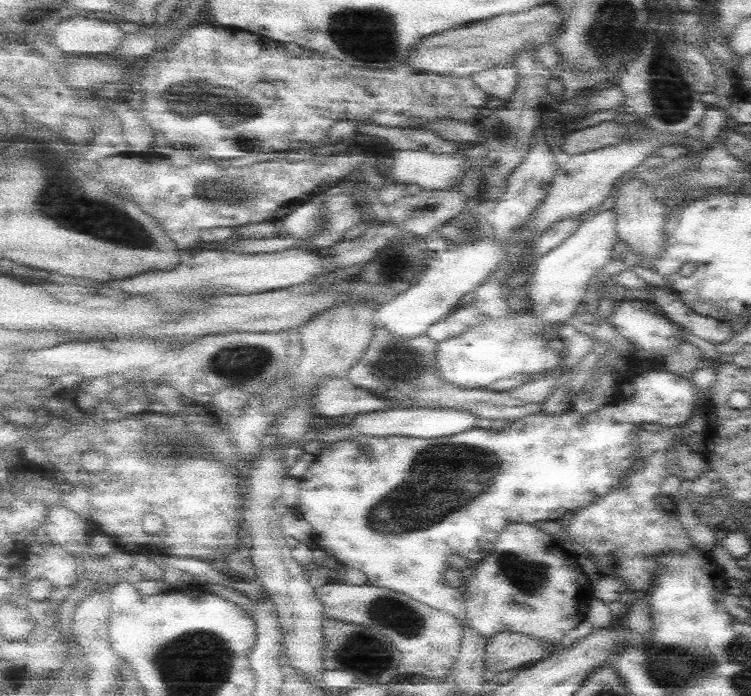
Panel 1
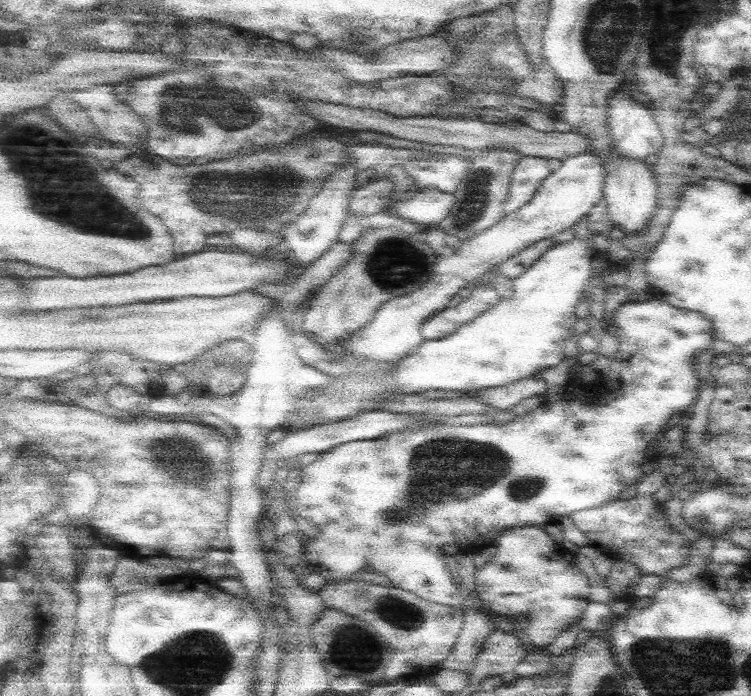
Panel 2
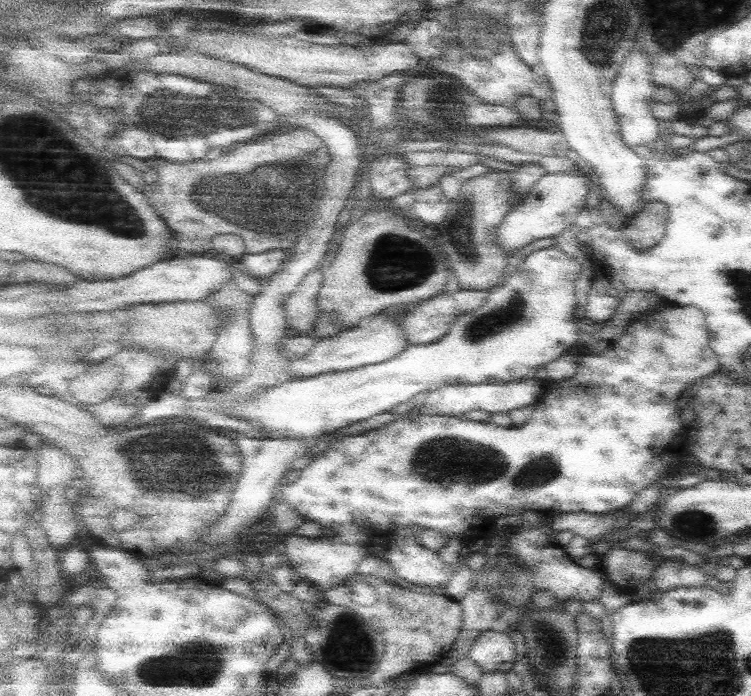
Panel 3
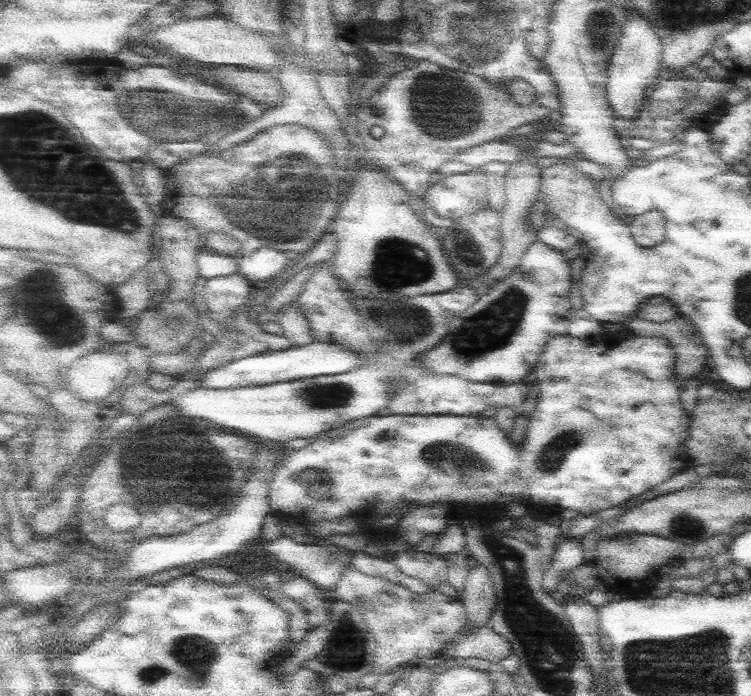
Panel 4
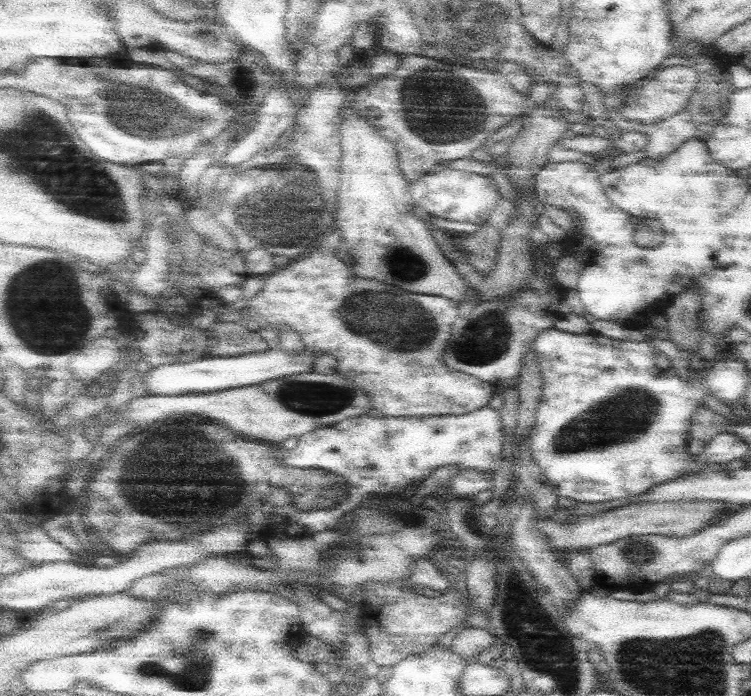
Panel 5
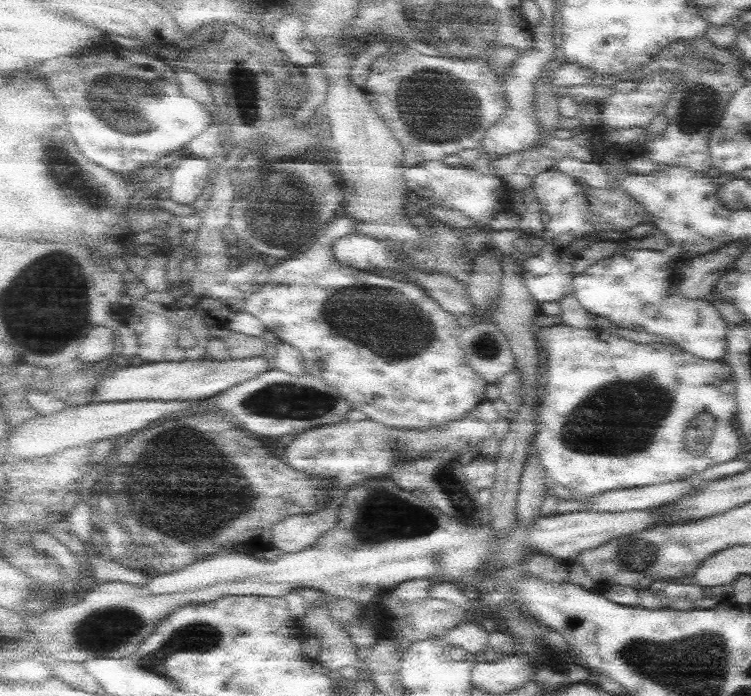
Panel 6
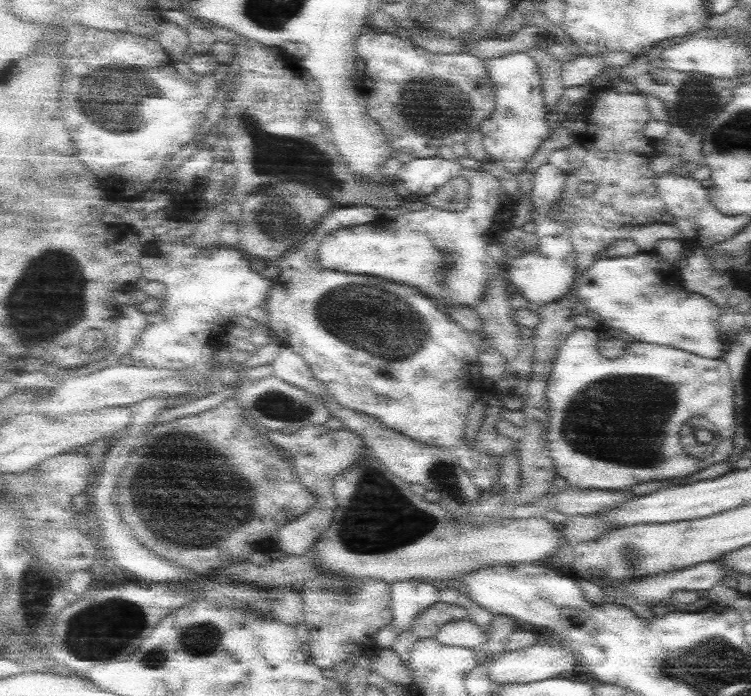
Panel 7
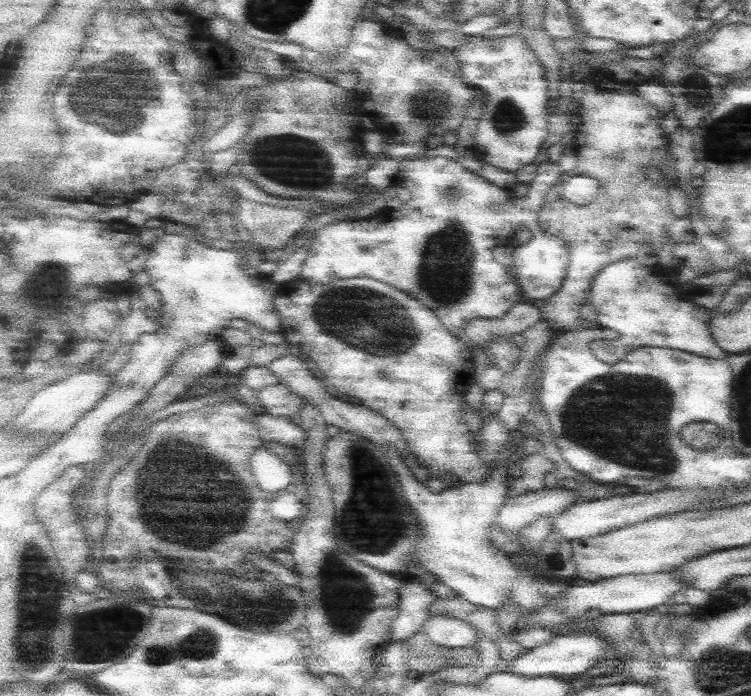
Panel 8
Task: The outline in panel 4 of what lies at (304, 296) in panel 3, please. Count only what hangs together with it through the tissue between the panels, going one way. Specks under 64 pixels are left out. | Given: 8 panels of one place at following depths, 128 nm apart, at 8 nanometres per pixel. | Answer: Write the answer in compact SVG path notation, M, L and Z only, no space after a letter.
M296 302L286 303L280 310L276 329L288 338L291 347L306 346L315 341L307 316Z

